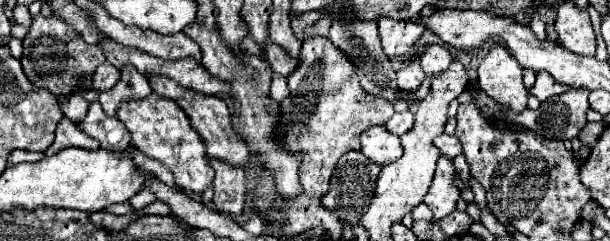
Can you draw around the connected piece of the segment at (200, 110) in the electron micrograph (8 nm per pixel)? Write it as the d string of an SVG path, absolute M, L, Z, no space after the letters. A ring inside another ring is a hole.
M164 76L150 78L150 86L152 86L152 90L156 94L174 100L188 114L188 118L192 122L192 128L202 136L202 140L206 144L208 158L228 162L230 166L236 166L236 168L244 168L248 164L250 152L248 152L246 144L232 132L232 126L230 126L230 110L228 110L226 102L222 98L218 98L218 96L206 96L206 94L198 94L198 92L186 92L174 80L168 80Z

